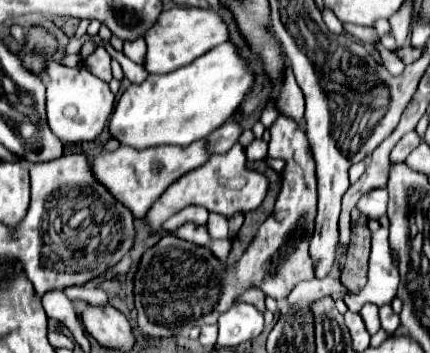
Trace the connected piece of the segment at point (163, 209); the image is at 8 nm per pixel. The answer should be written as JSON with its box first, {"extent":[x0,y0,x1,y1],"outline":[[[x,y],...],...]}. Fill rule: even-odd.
{"extent":[136,144,268,232],"outline":[[[234,144],[230,148],[230,152],[210,156],[208,164],[194,168],[192,172],[178,178],[176,184],[168,186],[168,192],[164,192],[164,196],[160,196],[160,200],[156,200],[156,204],[152,204],[152,208],[148,210],[148,216],[144,216],[144,220],[136,218],[136,232],[140,232],[142,226],[150,226],[152,230],[160,230],[162,224],[172,214],[180,212],[184,206],[190,206],[190,204],[200,204],[200,206],[208,208],[208,212],[218,212],[218,214],[224,214],[228,218],[238,210],[250,212],[250,210],[258,208],[260,202],[264,200],[266,188],[268,188],[266,182],[268,180],[264,174],[246,168],[244,148],[240,144]]]}

